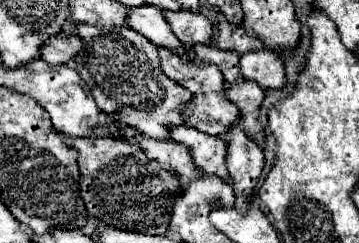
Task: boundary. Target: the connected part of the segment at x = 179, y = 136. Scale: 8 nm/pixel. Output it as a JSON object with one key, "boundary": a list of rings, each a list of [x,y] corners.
{"boundary":[[[172,126],[170,138],[190,150],[192,162],[200,170],[208,170],[208,174],[220,174],[220,178],[228,180],[228,170],[224,166],[224,138],[204,134],[188,126]]]}

